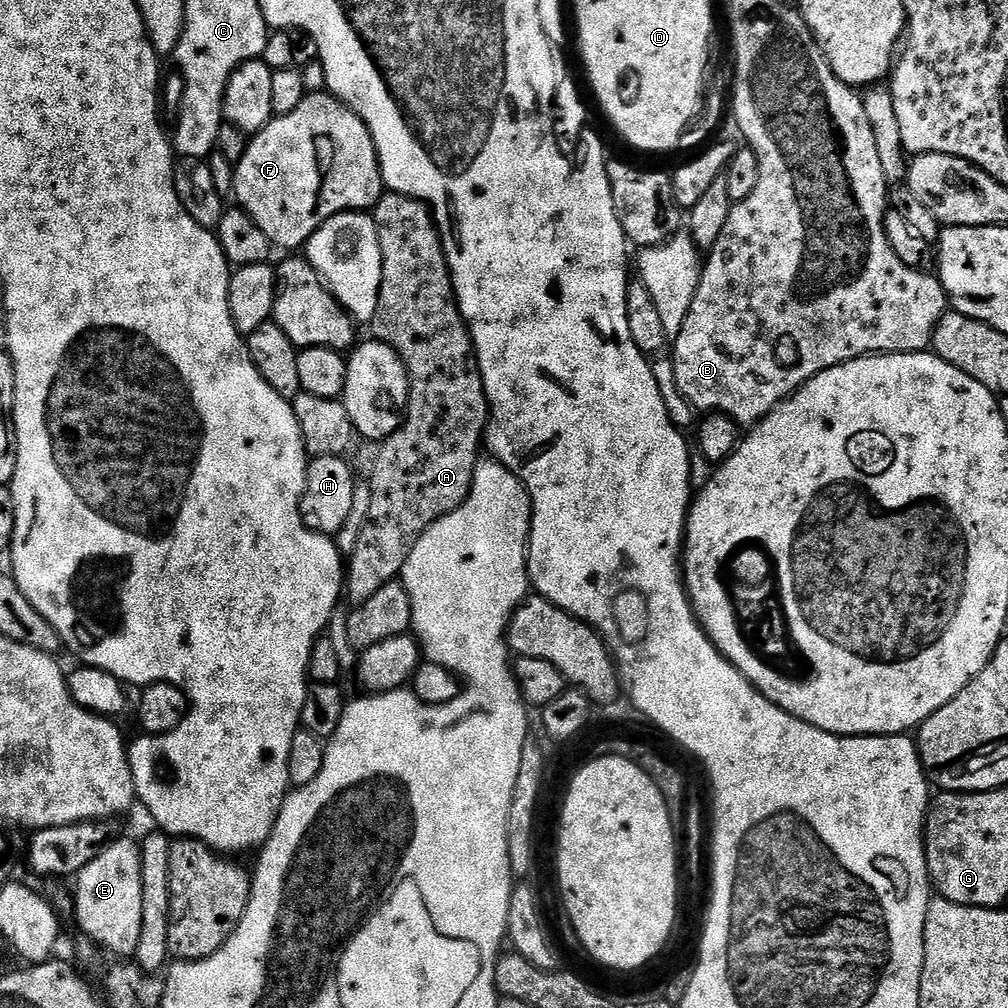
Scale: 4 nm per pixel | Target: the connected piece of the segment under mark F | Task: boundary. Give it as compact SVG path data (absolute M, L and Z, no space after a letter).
M327 90L307 93L290 114L273 118L249 139L246 154L234 165L235 203L277 249L303 249L330 218L343 212L371 210L385 191L380 159L366 122Z

